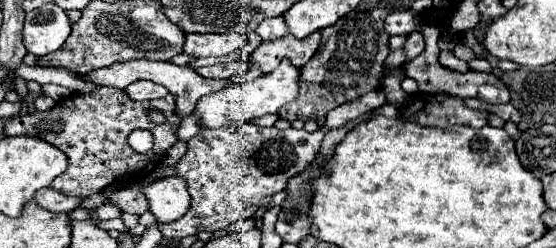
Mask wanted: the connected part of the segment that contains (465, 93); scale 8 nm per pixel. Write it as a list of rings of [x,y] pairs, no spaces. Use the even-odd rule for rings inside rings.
[[[421,24],[421,26],[419,26],[419,32],[421,32],[421,34],[425,36],[425,40],[429,40],[429,42],[427,42],[425,50],[423,50],[415,60],[405,62],[405,64],[401,66],[401,70],[403,70],[403,74],[405,74],[407,78],[413,78],[413,80],[419,82],[419,90],[421,90],[421,92],[445,90],[445,92],[449,92],[451,96],[479,98],[479,100],[485,100],[485,102],[491,102],[491,104],[507,104],[507,102],[511,100],[511,94],[509,94],[507,84],[505,84],[501,78],[497,78],[495,74],[473,72],[473,70],[461,74],[461,72],[455,72],[455,70],[449,70],[449,68],[441,66],[441,64],[439,64],[439,44],[437,44],[439,38],[441,38],[441,34],[439,34],[441,30],[439,30],[439,28],[435,28],[433,24]]]

